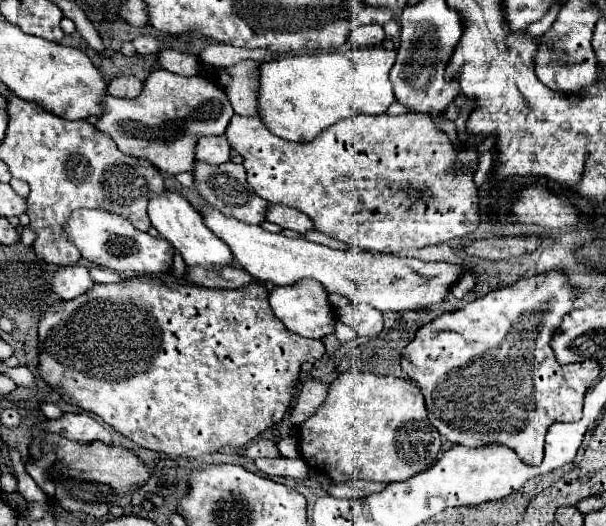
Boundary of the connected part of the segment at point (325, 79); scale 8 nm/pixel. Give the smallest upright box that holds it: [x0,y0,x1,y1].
[259,47,397,143]

